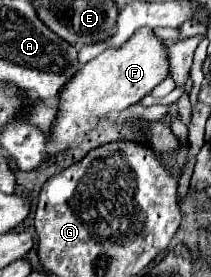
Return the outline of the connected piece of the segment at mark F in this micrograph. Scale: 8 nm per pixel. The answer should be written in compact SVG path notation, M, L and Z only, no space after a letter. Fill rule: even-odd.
M142 27L124 43L120 49L108 49L96 59L82 65L76 75L62 87L58 95L58 113L50 131L46 133L46 149L50 157L64 153L80 135L94 129L92 119L104 119L108 115L120 113L122 109L138 103L148 95L162 79L168 77L166 49L160 39L152 35L152 29Z

